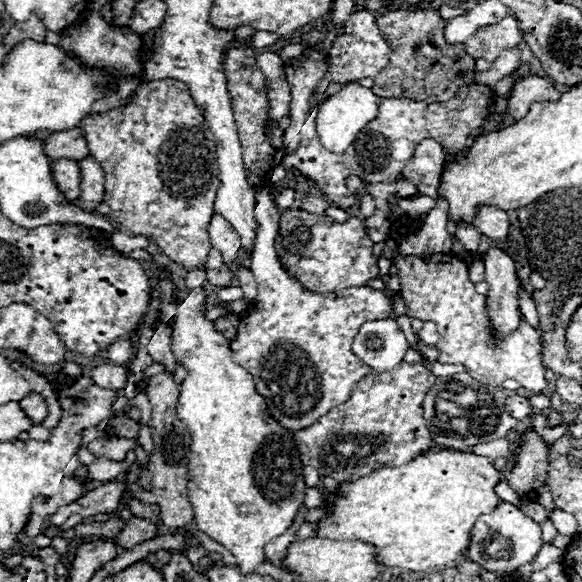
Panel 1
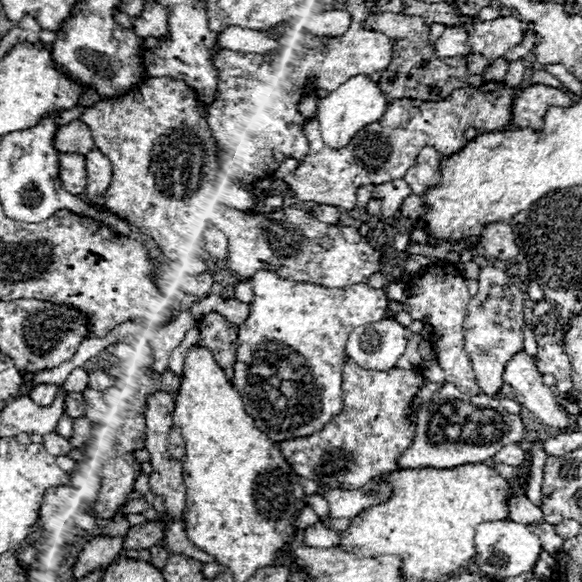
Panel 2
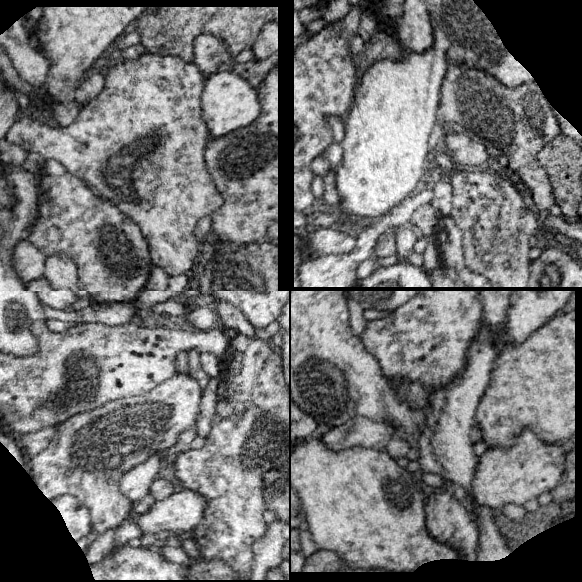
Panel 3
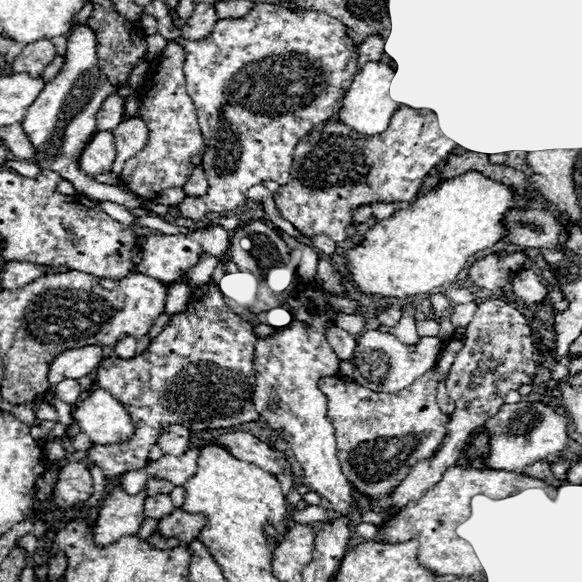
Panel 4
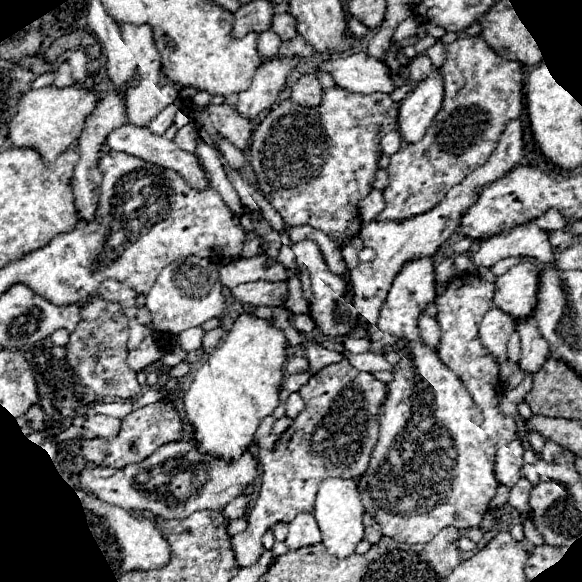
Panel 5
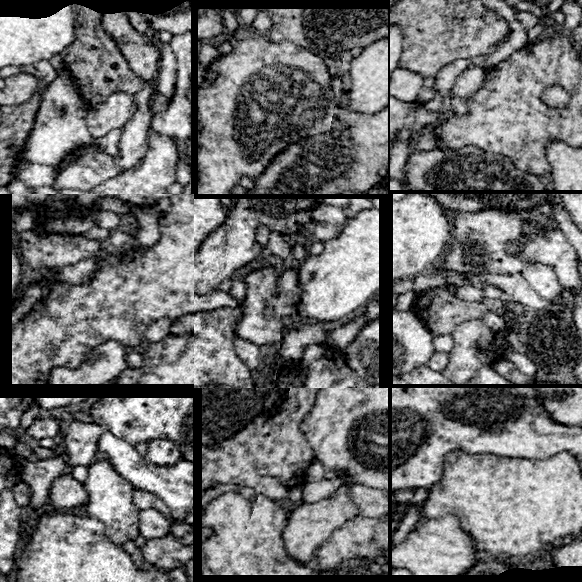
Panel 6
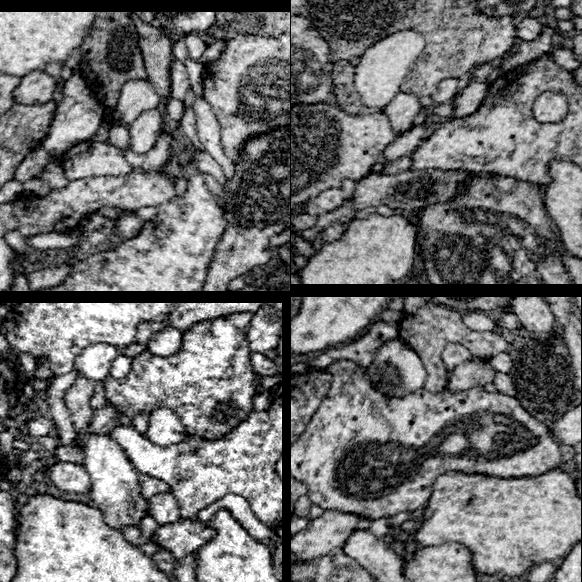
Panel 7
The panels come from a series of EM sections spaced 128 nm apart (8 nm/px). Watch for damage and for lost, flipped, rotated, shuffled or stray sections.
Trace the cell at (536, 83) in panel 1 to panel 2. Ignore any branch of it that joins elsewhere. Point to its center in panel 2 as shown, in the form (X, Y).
(530, 109)

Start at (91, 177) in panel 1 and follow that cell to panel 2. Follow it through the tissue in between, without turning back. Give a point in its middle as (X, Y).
(99, 168)

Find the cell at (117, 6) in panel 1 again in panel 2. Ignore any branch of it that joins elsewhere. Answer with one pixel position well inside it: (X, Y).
(132, 7)

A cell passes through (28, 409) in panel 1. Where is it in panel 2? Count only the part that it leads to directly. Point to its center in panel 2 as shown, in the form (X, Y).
(45, 394)

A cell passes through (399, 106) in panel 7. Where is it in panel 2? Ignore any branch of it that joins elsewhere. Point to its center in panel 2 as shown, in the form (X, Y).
(454, 42)

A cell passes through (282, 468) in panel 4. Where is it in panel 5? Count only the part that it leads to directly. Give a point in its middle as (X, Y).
(267, 81)

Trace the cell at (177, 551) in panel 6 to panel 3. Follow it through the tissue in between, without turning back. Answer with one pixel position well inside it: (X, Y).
(325, 563)

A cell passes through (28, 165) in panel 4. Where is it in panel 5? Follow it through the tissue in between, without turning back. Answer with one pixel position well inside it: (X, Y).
(558, 239)

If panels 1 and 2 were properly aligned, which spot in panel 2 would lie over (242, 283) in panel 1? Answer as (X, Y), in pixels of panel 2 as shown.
(234, 286)

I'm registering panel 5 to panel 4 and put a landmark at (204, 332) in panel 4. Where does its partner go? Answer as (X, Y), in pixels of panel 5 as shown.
(333, 198)

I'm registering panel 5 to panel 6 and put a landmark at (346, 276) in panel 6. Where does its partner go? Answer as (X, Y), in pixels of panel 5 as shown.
(256, 335)

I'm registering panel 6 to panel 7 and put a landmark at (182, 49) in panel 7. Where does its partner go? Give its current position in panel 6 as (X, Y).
(176, 54)

